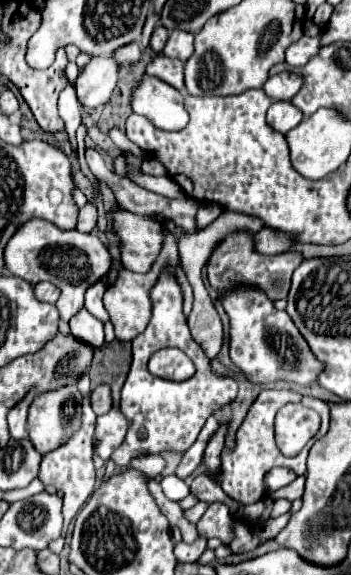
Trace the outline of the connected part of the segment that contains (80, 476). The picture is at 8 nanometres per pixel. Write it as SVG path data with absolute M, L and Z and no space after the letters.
M86 395L82 399L82 425L80 425L80 429L62 447L44 455L42 463L40 463L38 479L42 483L52 483L56 489L60 489L64 493L64 507L62 507L62 511L64 511L64 533L66 533L66 527L72 521L72 517L78 513L78 509L86 503L86 499L94 491L94 465L92 465L94 423L96 423L96 415L90 407L90 395Z

